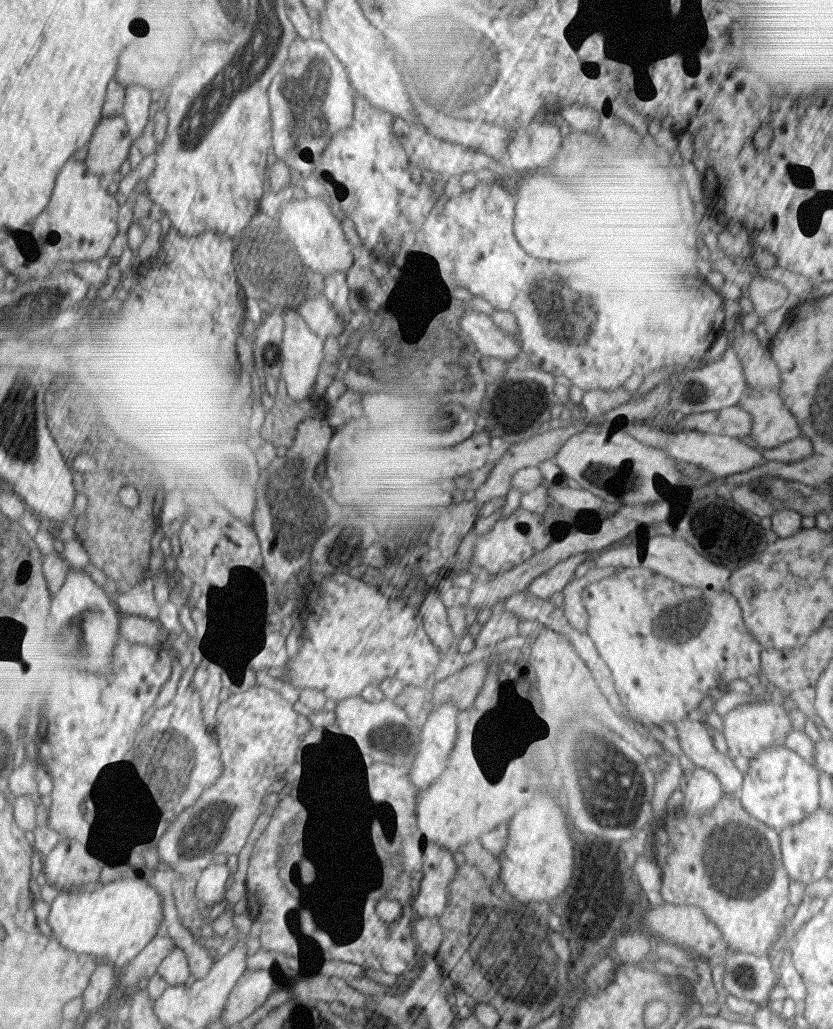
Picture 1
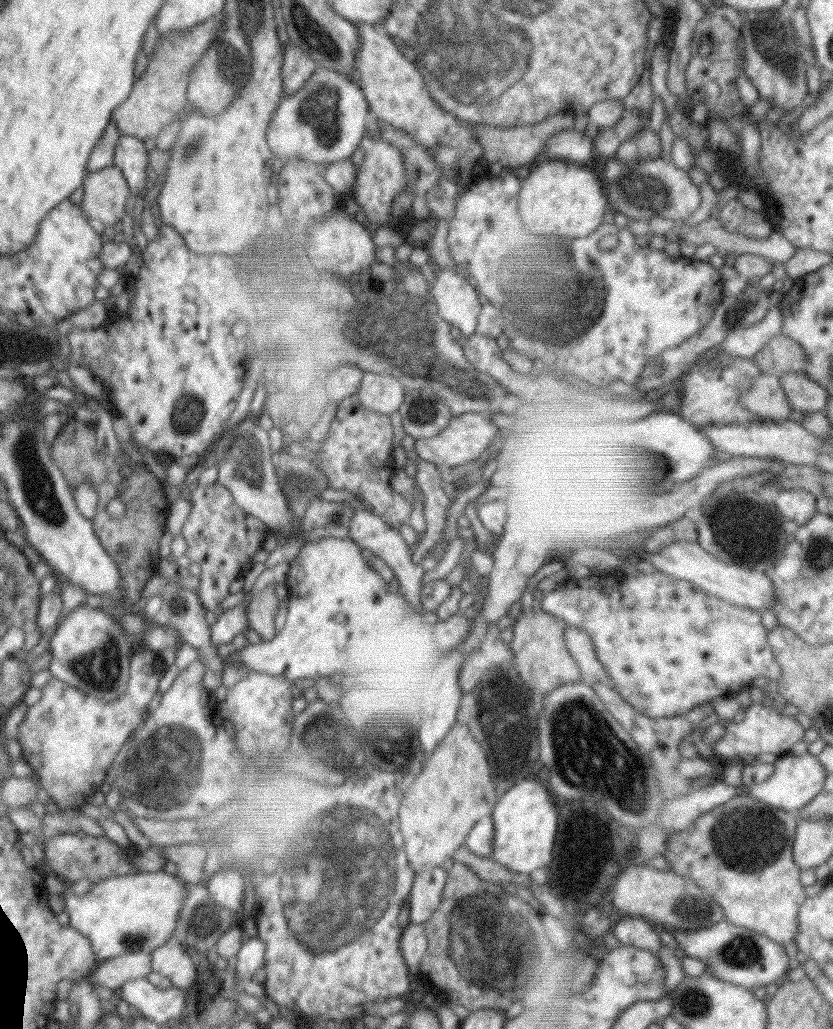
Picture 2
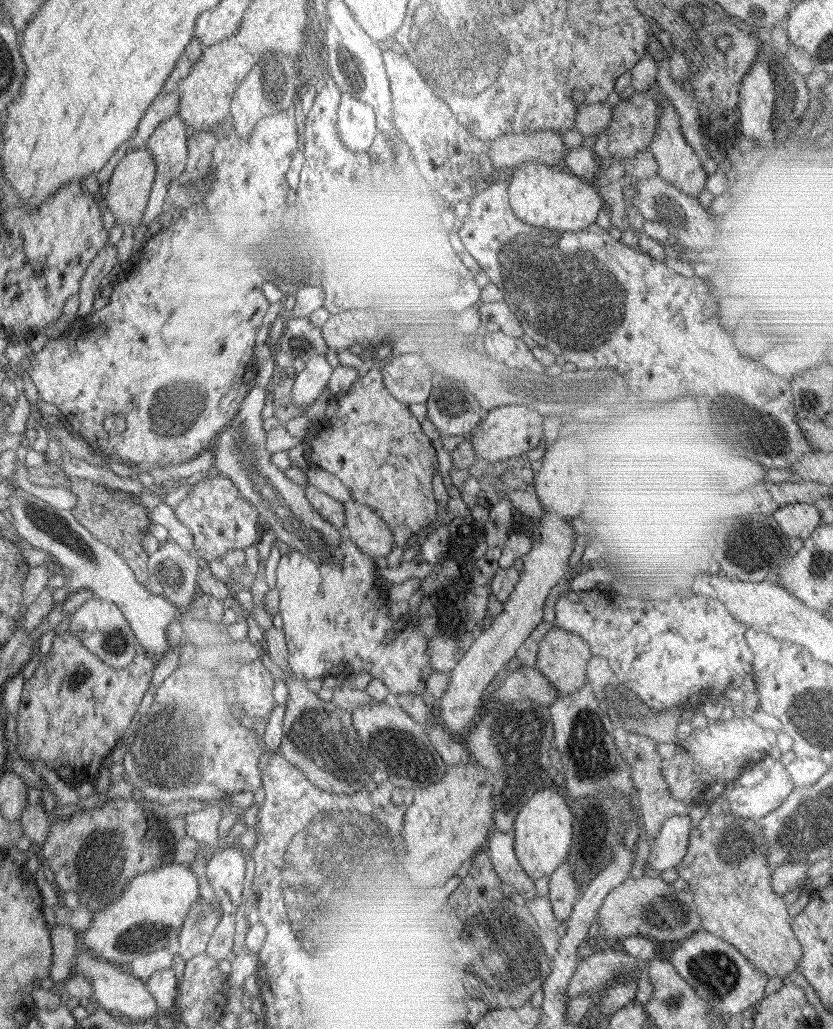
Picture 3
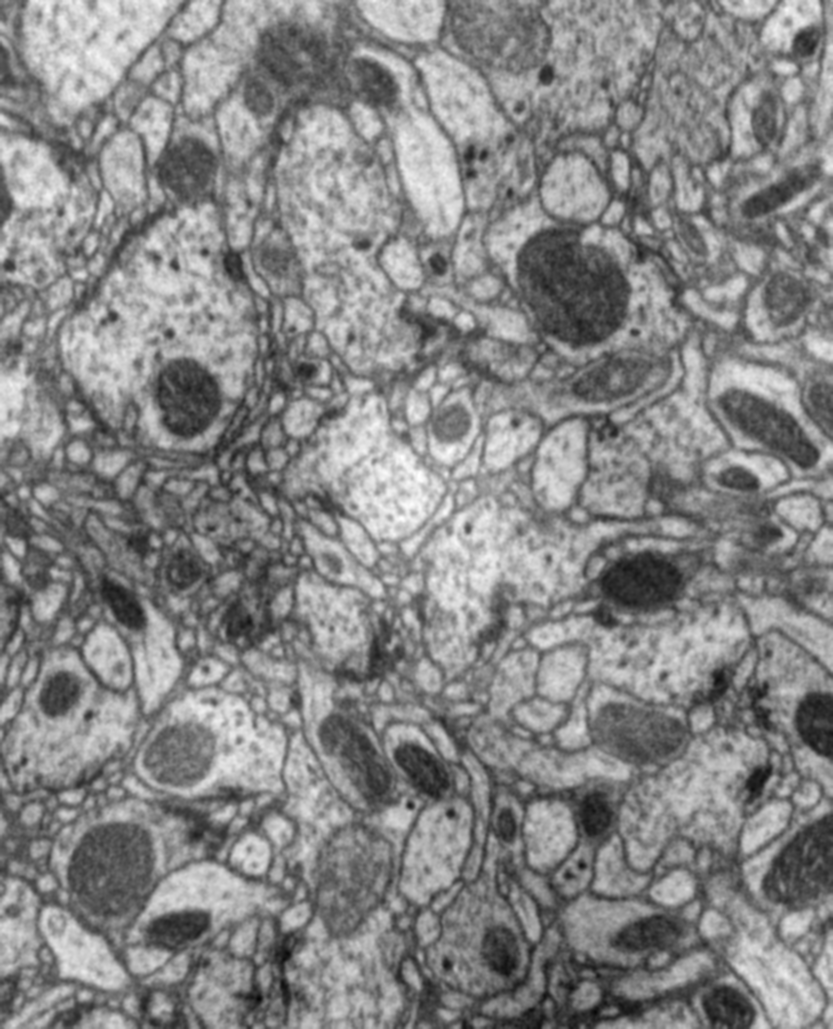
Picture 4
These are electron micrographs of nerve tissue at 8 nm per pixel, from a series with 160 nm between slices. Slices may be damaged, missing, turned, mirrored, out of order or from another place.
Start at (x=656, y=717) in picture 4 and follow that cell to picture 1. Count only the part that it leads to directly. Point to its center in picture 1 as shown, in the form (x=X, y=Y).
(x=574, y=608)

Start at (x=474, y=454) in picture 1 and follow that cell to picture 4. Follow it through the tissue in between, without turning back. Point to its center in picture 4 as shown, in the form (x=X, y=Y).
(x=511, y=435)

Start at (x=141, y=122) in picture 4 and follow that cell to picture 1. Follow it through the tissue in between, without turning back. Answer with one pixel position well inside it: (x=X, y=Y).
(x=136, y=110)

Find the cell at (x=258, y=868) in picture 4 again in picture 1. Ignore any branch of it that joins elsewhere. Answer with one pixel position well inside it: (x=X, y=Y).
(x=212, y=885)

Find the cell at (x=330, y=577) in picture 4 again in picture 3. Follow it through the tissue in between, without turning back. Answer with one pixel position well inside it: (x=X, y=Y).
(x=241, y=448)

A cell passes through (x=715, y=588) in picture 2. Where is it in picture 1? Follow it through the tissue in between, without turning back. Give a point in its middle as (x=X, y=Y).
(x=675, y=557)

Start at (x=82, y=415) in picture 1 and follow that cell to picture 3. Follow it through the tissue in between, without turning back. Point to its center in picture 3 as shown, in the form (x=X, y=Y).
(x=123, y=529)

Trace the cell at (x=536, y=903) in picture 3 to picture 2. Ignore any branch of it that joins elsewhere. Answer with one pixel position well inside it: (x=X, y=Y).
(x=489, y=871)

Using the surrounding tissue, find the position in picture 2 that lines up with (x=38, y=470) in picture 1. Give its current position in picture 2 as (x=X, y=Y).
(x=44, y=495)

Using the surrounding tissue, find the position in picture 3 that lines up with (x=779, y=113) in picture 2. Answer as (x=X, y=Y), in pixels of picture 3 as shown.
(x=767, y=118)

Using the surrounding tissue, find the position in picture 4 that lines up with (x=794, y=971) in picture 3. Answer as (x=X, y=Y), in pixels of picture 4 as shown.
(x=807, y=1003)

